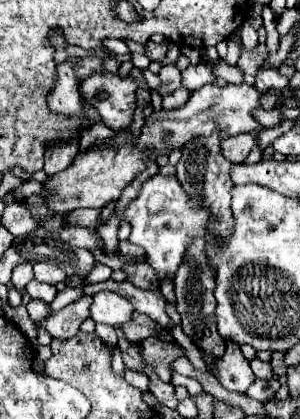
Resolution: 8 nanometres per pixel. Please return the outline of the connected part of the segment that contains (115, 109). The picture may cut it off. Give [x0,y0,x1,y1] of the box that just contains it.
[80,71,138,129]

